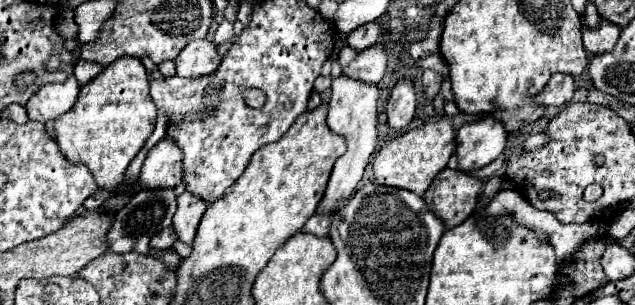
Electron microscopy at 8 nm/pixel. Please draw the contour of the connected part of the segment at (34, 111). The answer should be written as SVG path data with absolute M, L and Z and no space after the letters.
M68 76L68 80L60 84L44 84L26 104L28 118L42 124L56 120L60 114L68 112L74 106L78 92L80 86L76 84L74 76Z

